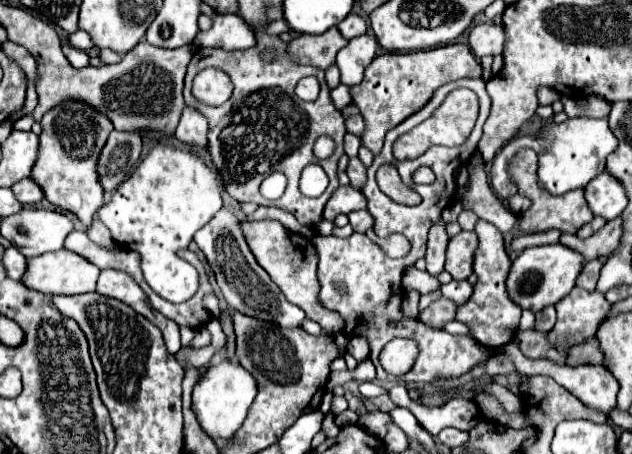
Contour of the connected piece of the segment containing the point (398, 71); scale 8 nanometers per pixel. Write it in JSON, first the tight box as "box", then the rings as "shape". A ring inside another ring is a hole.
{"box":[350,44,482,154],"shape":[[[448,44],[434,50],[404,54],[384,52],[376,56],[364,70],[364,80],[350,88],[352,102],[360,110],[366,124],[360,136],[362,146],[366,146],[372,154],[380,154],[386,132],[404,122],[404,118],[412,116],[412,112],[416,114],[416,110],[422,110],[440,86],[466,76],[480,78],[480,74],[482,68],[466,44]]]}

